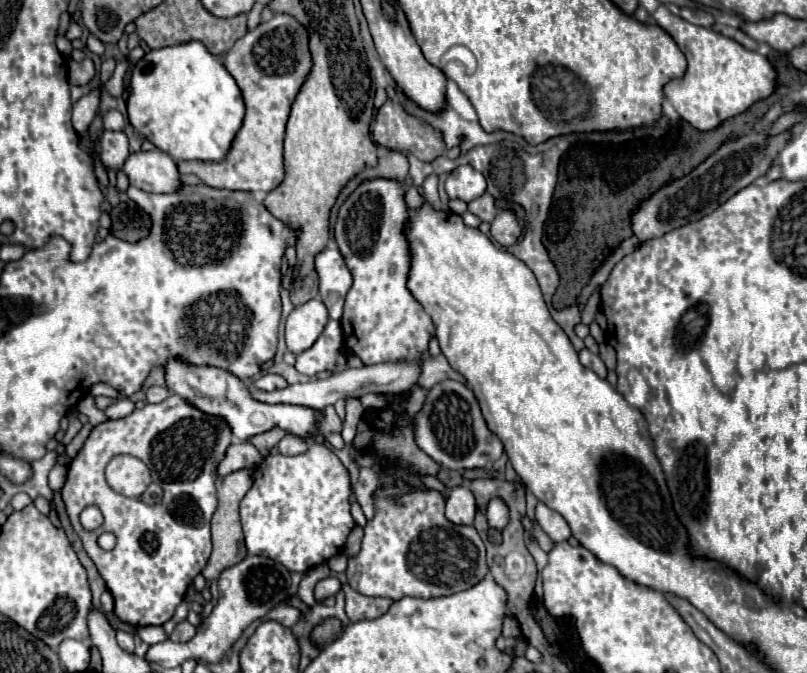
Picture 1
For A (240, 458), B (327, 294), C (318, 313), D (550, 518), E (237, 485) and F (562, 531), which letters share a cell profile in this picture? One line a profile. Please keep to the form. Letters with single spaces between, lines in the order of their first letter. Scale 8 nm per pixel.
A
B
C
D F
E

